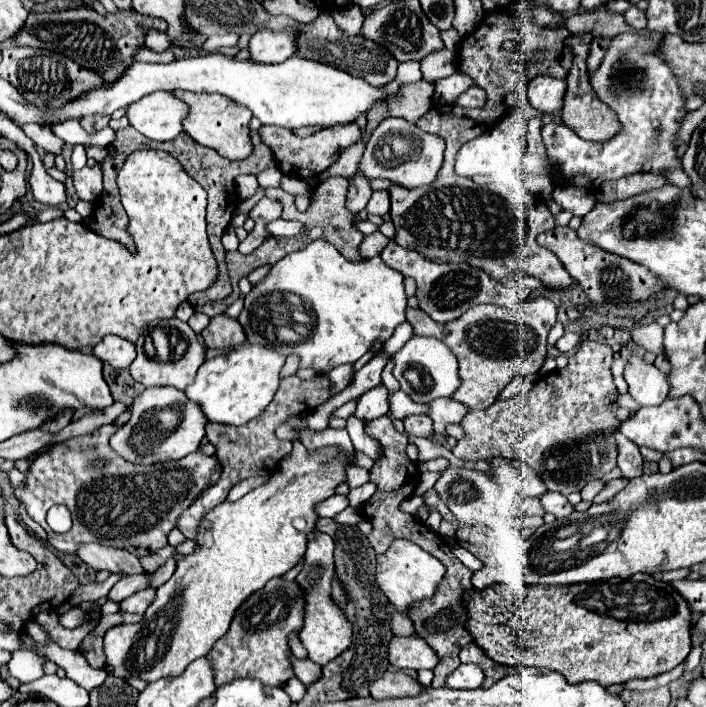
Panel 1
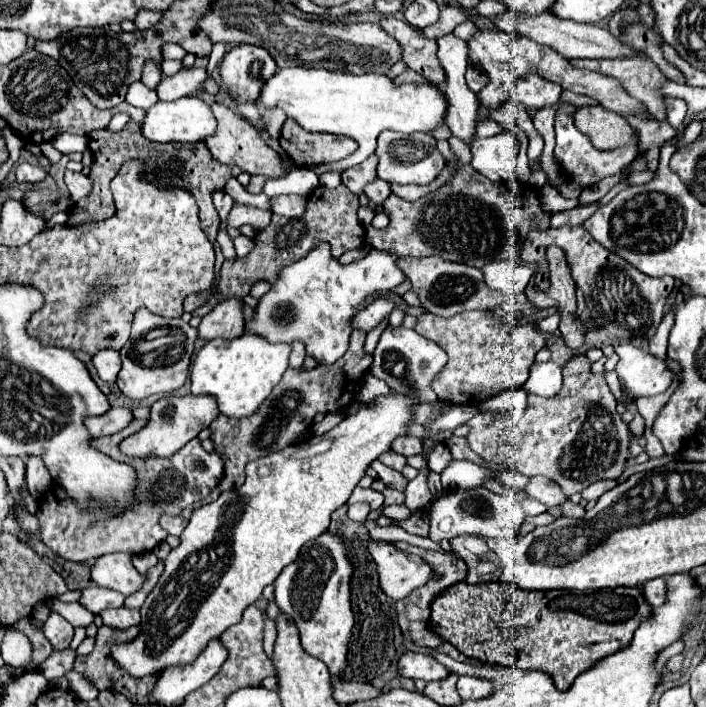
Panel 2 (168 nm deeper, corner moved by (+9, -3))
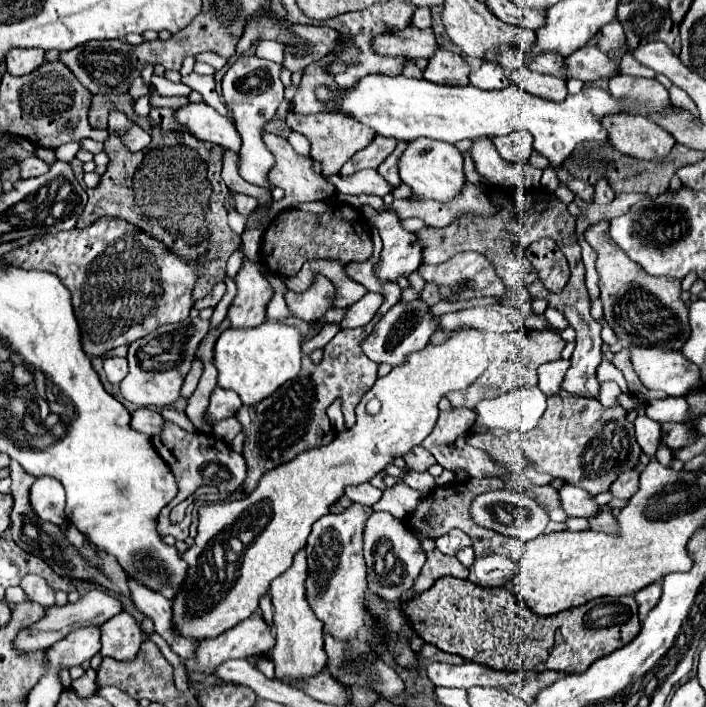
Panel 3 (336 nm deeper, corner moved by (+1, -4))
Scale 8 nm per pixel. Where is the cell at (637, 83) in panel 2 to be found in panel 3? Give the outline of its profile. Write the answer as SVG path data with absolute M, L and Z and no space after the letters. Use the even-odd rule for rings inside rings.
M584 46L572 52L566 60L566 74L582 82L594 82L598 78L612 78L620 74L620 66L608 54L600 52L596 46Z

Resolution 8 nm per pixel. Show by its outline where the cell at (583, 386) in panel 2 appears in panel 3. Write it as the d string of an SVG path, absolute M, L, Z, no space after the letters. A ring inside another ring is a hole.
M555 396L547 399L546 412L536 428L520 436L522 456L536 472L548 472L568 484L576 484L592 496L606 492L608 486L628 468L640 464L640 444L636 442L634 424L626 418L620 406L604 408L596 400L574 396Z

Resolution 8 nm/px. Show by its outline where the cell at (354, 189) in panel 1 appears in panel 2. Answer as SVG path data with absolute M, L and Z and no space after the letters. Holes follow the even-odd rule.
M372 153L366 161L362 161L360 165L346 169L342 173L342 183L354 193L360 195L364 191L364 185L370 183L372 179L376 179L376 165L378 165L378 157L376 153Z

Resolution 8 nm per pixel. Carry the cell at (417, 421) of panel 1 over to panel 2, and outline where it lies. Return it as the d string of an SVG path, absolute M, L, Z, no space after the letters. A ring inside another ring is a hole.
M408 435L408 439L396 439L396 443L392 443L392 451L410 457L410 455L420 455L422 453L422 441L418 437Z

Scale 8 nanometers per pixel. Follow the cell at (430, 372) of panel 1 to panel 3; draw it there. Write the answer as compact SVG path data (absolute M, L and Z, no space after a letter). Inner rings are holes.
M420 298L408 302L408 304L402 304L398 302L394 308L388 310L388 314L376 324L374 332L362 342L362 350L364 354L382 364L390 364L390 366L396 366L396 364L404 364L404 360L408 358L410 352L416 352L420 348L424 348L424 344L428 344L430 340L430 334L434 332L434 324L432 324L432 316L428 312L428 304L424 304Z

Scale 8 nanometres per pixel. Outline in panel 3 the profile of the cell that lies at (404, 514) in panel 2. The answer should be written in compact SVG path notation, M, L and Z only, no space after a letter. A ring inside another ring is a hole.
M396 484L396 486L384 490L382 498L376 504L372 504L372 510L374 512L390 512L398 520L404 520L406 516L410 516L416 510L416 506L422 500L424 500L422 492L412 490L406 484Z

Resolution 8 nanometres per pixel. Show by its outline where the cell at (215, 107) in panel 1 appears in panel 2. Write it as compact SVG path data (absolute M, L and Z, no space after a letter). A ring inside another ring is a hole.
M212 103L212 111L216 115L218 121L218 131L212 139L206 139L204 143L208 145L208 149L212 151L212 155L226 165L236 165L242 171L250 173L250 175L264 175L264 177L284 177L286 169L282 167L282 159L280 155L266 145L266 141L260 137L258 129L254 125L250 125L248 121L244 121L242 117L238 117L234 111L230 111L226 105L220 103Z

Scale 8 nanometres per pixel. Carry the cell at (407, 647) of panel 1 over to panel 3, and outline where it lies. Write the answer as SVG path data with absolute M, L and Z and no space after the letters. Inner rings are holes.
M430 662L426 672L434 686L448 686L448 688L470 688L470 686L506 688L508 684L518 684L522 680L520 674L498 672L488 666L480 666L476 662L466 662L462 666Z

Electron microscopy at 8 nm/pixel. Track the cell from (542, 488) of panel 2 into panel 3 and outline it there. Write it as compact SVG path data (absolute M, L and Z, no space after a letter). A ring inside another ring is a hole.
M572 484L560 486L558 494L560 494L560 504L562 504L562 508L566 510L568 516L588 518L588 516L594 516L598 512L598 508L600 508L586 490L576 488Z

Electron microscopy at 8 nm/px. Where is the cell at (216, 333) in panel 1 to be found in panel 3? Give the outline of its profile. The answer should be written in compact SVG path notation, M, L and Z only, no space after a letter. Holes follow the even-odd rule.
M244 262L234 276L238 286L236 298L232 300L226 318L232 328L254 328L266 320L266 304L272 298L272 288L264 274L260 272L260 264Z

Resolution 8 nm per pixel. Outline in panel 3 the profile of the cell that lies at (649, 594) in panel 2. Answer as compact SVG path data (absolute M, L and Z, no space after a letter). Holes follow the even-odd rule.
M650 584L648 588L642 588L642 592L636 592L636 602L638 602L638 612L640 612L640 620L646 618L646 614L658 604L660 600L660 584Z

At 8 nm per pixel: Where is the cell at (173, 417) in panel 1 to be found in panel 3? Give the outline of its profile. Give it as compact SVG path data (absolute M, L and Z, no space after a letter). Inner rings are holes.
M216 386L216 390L210 396L210 404L208 404L206 412L204 412L204 424L214 426L216 422L220 422L224 418L234 416L240 406L242 406L242 402L236 396L236 392L222 390L220 386Z

